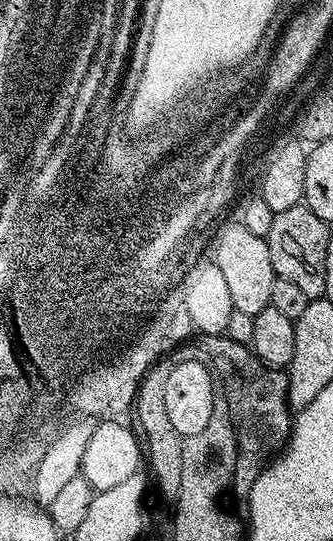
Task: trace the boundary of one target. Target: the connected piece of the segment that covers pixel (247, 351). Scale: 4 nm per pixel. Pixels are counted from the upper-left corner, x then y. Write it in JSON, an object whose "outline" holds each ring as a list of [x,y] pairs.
{"outline":[[[204,333],[195,343],[206,357],[203,364],[215,384],[215,401],[223,401],[229,410],[229,424],[237,450],[229,497],[234,512],[243,515],[248,512],[247,496],[251,494],[257,475],[272,459],[282,454],[291,440],[293,413],[287,404],[287,375],[282,368],[267,365],[248,346],[226,335]]]}

